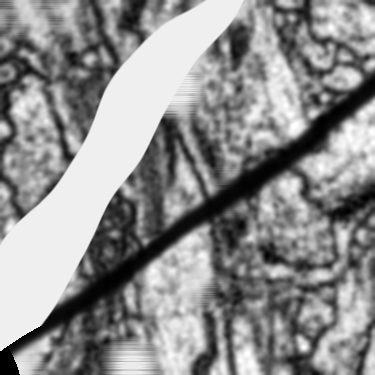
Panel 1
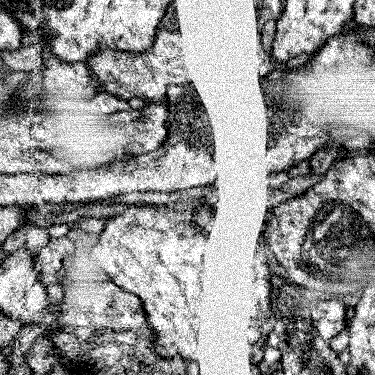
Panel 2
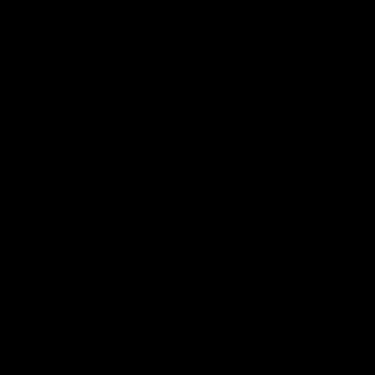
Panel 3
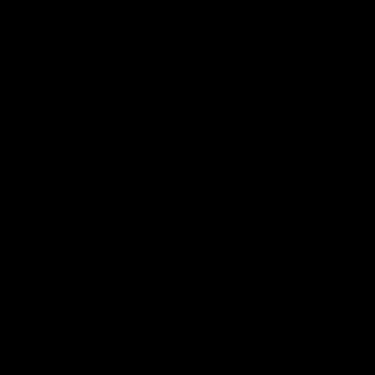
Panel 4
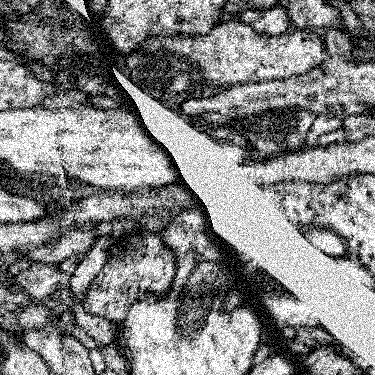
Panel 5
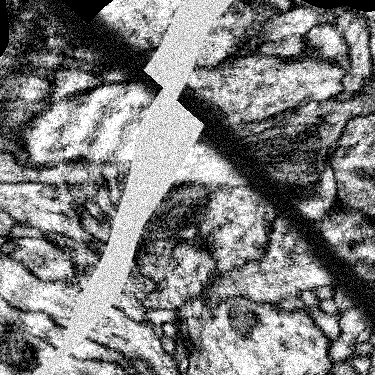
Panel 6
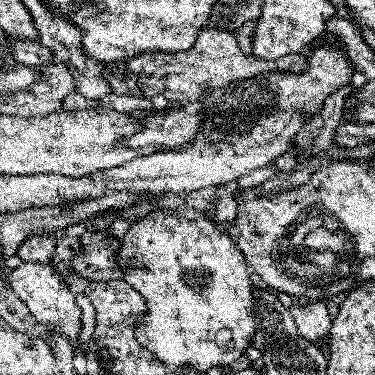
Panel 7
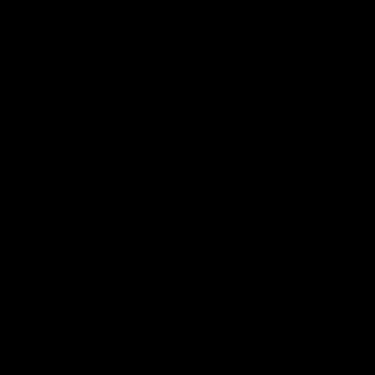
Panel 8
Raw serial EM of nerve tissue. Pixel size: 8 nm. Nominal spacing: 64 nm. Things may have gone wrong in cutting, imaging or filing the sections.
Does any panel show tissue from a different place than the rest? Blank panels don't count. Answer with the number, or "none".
none

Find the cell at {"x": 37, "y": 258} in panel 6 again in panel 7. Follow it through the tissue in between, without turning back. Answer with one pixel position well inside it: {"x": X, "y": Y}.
{"x": 41, "y": 249}

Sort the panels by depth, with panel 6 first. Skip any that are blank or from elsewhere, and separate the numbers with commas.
6, 1, 5, 7, 2

